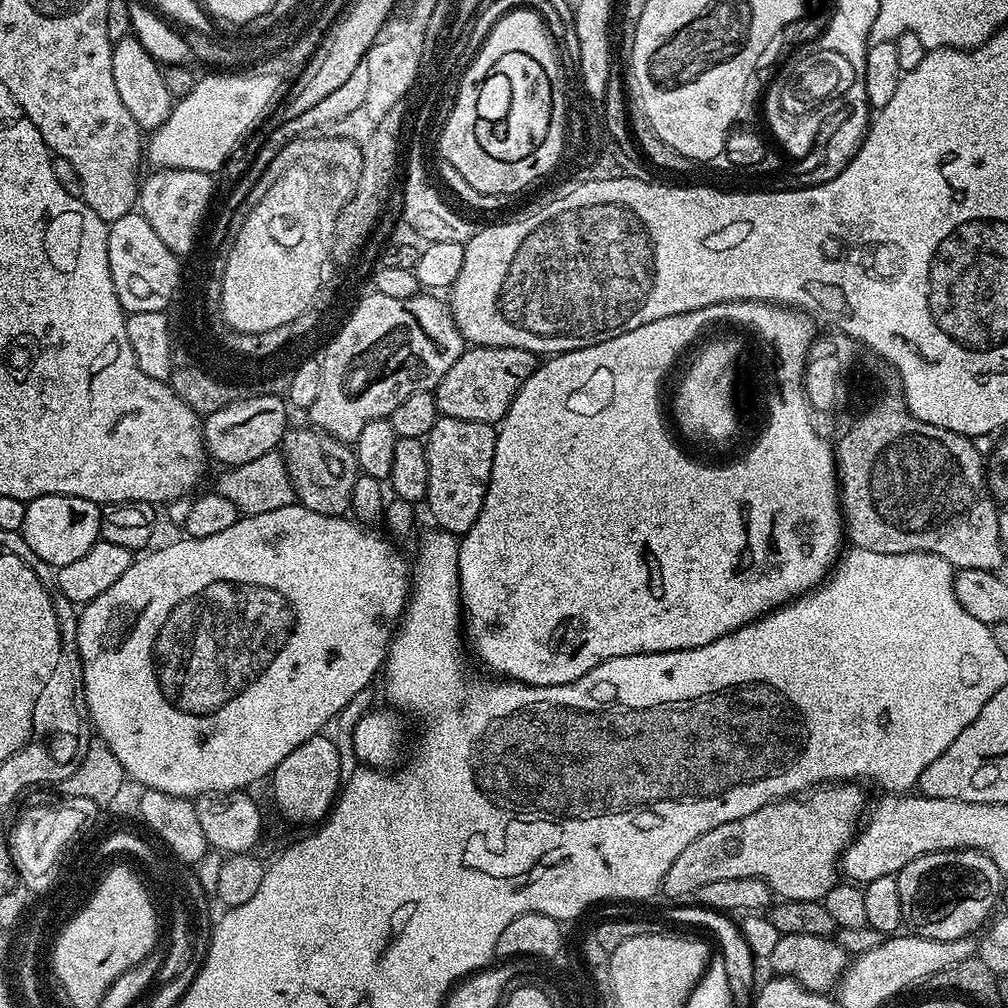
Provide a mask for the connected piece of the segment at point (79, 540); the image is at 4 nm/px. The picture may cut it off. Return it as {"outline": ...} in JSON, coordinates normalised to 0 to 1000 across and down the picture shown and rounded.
{"outline":[[[39,492],[26,499],[26,514],[22,518],[19,531],[24,532],[24,540],[44,560],[53,560],[53,564],[74,558],[99,535],[100,501],[85,494],[72,492]]]}

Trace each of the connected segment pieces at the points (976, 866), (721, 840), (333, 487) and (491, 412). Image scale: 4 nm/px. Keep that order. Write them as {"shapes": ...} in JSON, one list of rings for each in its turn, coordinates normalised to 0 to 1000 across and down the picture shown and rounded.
{"shapes":[[[[947,841],[941,845],[912,849],[889,866],[888,871],[891,887],[895,890],[898,918],[908,928],[928,933],[949,933],[968,927],[974,919],[976,921],[985,908],[984,900],[994,876],[990,859],[986,859],[984,852],[969,841]]],[[[822,776],[801,788],[768,794],[748,804],[748,808],[740,808],[740,812],[735,813],[700,823],[700,827],[696,827],[696,831],[688,831],[688,835],[685,835],[685,839],[669,851],[669,859],[661,863],[658,888],[686,890],[693,881],[700,879],[700,875],[716,875],[716,871],[752,871],[760,875],[774,893],[816,894],[818,887],[831,876],[831,858],[859,806],[857,786],[853,782],[856,781],[849,776]]],[[[292,423],[282,430],[278,444],[297,499],[312,509],[324,512],[340,512],[348,505],[351,478],[357,465],[352,447],[342,438],[309,423]]],[[[510,343],[461,344],[454,359],[438,371],[438,379],[435,379],[431,387],[433,408],[437,413],[495,422],[506,407],[514,387],[518,387],[522,375],[530,371],[533,360],[533,350],[514,347]]]]}

